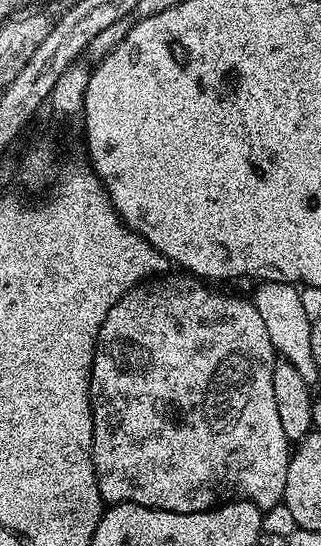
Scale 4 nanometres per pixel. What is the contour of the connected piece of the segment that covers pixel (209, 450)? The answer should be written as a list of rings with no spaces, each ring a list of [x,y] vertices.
[[[167,275],[162,279],[155,279],[150,283],[140,284],[138,287],[127,292],[111,308],[109,315],[105,315],[105,323],[101,323],[101,331],[97,335],[95,354],[93,355],[93,363],[91,364],[91,414],[93,415],[93,451],[91,452],[91,458],[93,459],[93,467],[97,475],[99,494],[103,496],[104,502],[110,503],[111,505],[119,505],[122,501],[128,501],[129,503],[144,505],[150,509],[164,509],[170,513],[204,513],[207,509],[216,508],[220,503],[229,501],[248,501],[256,505],[259,510],[268,511],[267,509],[273,508],[274,505],[278,506],[283,500],[285,475],[289,467],[292,450],[292,446],[289,444],[285,435],[285,430],[281,428],[281,418],[277,415],[277,399],[273,399],[273,371],[275,370],[277,354],[273,343],[269,339],[269,331],[265,331],[265,323],[257,311],[254,300],[247,298],[246,301],[245,298],[234,297],[231,293],[218,293],[215,290],[218,288],[212,287],[210,284],[204,283],[202,280],[196,279],[191,275],[179,275],[183,277],[171,276]]]

